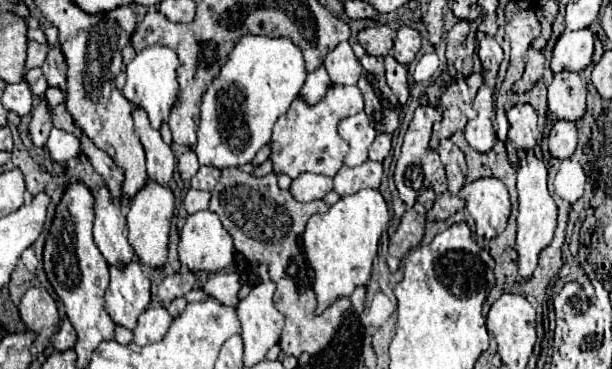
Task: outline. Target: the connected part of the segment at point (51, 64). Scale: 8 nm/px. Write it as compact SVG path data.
M60 44L52 46L48 52L46 62L42 64L44 68L44 76L48 80L48 86L58 86L58 88L66 88L66 72L68 72L68 64L66 58L60 50Z

